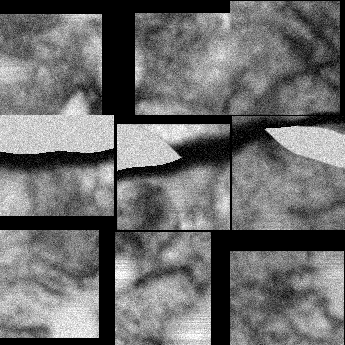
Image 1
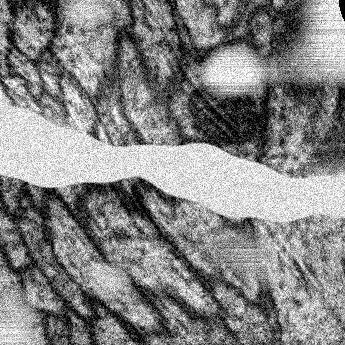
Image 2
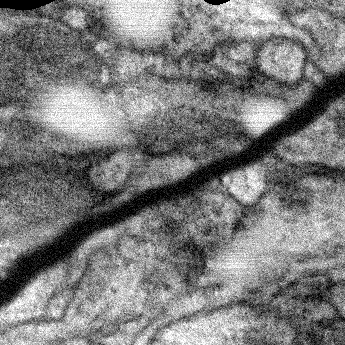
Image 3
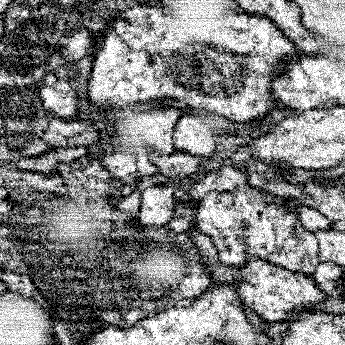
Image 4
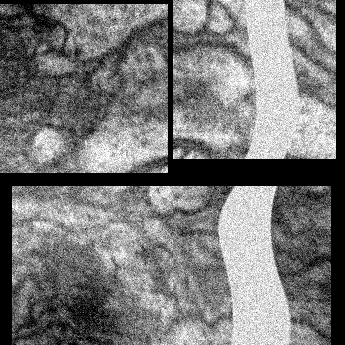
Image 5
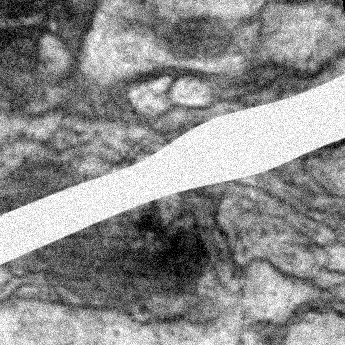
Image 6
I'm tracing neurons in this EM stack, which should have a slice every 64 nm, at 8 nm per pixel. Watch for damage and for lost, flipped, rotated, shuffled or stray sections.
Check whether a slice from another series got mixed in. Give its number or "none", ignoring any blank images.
2

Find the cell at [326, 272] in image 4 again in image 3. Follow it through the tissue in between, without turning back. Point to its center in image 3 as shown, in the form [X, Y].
[317, 310]

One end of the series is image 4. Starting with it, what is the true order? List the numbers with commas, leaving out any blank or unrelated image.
4, 6, 5, 1, 3

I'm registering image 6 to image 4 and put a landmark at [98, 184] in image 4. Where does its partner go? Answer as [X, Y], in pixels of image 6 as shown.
[90, 153]

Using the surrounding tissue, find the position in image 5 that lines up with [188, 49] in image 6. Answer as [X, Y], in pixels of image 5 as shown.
[200, 118]

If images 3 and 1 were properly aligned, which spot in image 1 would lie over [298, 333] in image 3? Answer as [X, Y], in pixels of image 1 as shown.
[250, 343]

